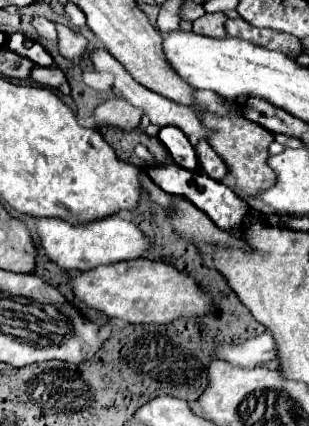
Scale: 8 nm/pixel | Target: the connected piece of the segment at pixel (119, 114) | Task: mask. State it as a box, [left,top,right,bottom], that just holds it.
[94,99,142,129]

